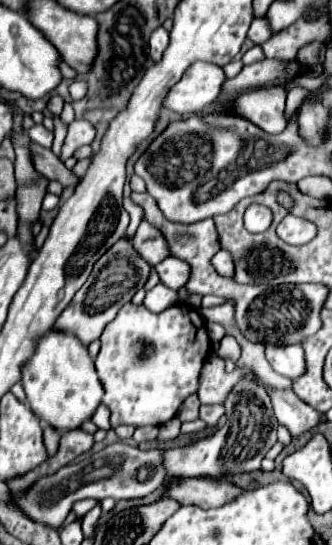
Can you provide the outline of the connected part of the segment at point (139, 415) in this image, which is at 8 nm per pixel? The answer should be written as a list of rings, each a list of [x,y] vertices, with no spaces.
[[[126,303],[118,311],[116,319],[110,321],[110,325],[106,325],[100,337],[100,343],[102,347],[96,357],[96,373],[104,387],[102,403],[112,411],[110,415],[112,427],[118,427],[118,425],[160,427],[166,421],[170,421],[176,415],[178,407],[184,403],[184,399],[198,393],[200,371],[210,353],[210,337],[208,337],[204,319],[200,317],[198,311],[190,309],[184,303],[172,305],[164,309],[162,313],[150,313],[144,305]]]

